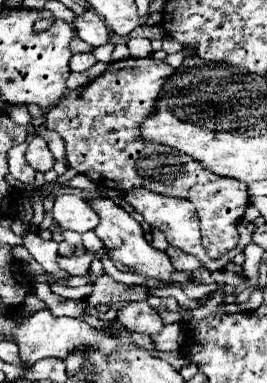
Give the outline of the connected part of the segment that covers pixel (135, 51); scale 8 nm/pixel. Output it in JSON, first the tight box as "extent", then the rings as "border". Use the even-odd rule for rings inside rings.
{"extent":[128,38,153,58],"border":[[[131,38],[128,41],[130,56],[134,58],[145,58],[153,53],[151,41],[143,38]]]}

